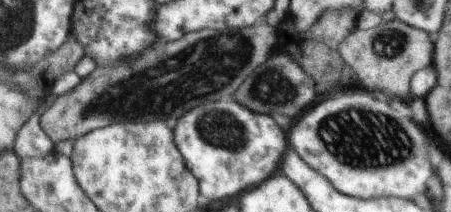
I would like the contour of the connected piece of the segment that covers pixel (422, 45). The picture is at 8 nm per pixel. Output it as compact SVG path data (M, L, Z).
M395 18L390 21L381 21L377 26L366 30L354 28L349 36L341 42L338 50L339 54L342 54L342 58L346 58L346 66L356 73L359 80L358 84L362 88L366 91L378 88L388 98L406 101L406 96L408 96L408 80L417 70L427 67L430 64L430 58L433 58L432 44L428 42L426 33Z

